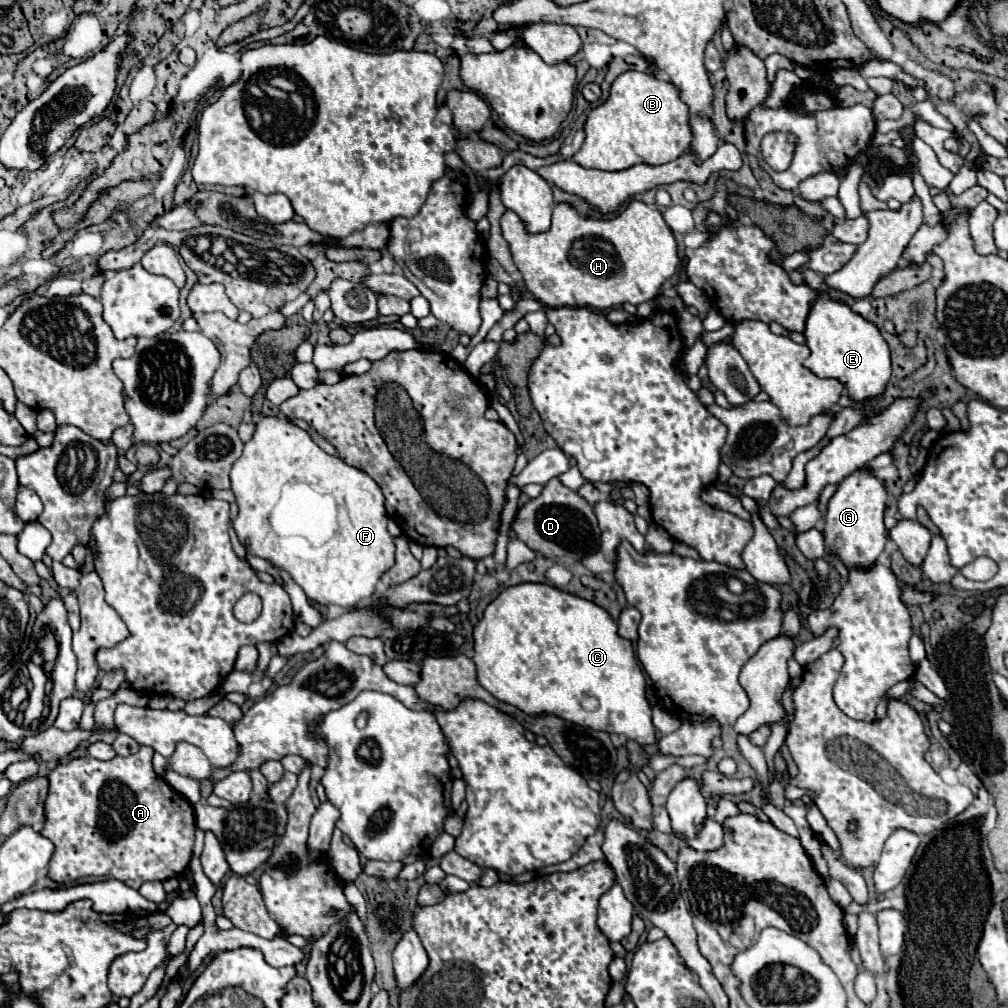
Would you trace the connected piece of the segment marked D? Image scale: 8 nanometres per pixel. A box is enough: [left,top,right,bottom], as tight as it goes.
[512,477,600,561]

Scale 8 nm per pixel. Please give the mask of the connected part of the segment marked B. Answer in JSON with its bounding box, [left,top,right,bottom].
[574,71,692,171]

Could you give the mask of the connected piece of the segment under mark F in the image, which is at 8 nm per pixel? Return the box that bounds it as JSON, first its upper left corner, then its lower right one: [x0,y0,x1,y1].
[230,417,394,607]

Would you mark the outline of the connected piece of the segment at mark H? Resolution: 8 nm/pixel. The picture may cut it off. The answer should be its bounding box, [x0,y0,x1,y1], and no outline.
[502,201,680,309]

